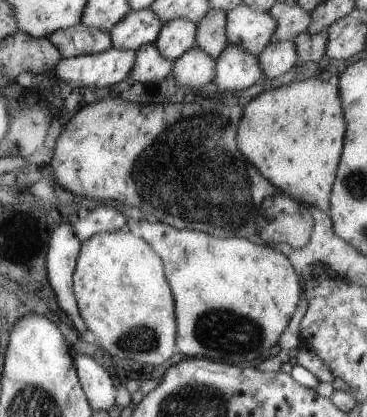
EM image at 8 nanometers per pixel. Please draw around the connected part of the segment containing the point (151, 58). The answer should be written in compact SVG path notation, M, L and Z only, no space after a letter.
M147 44L135 50L135 65L131 69L131 77L135 82L144 85L158 85L162 79L172 75L174 61L165 59L162 53L159 53L155 44Z

